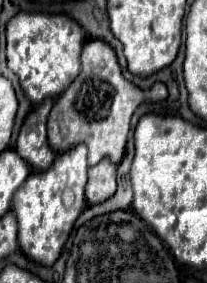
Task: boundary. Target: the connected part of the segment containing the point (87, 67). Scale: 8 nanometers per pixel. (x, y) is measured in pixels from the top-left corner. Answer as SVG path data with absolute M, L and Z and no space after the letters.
M90 39L82 49L82 69L80 75L70 83L70 87L58 97L48 117L48 143L54 153L64 153L80 143L88 145L88 163L96 165L102 159L110 159L120 165L126 149L126 139L130 131L130 119L140 103L144 101L164 101L168 97L166 85L156 83L152 89L142 91L122 77L114 49L100 41Z

